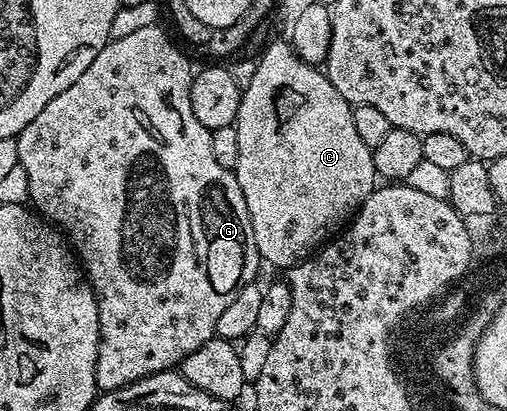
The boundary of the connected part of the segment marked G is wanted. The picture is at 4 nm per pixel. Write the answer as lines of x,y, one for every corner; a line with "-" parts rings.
153,24
143,29
132,31
123,38
110,39
108,44
95,54
95,62
63,90
63,94
55,94
42,112
37,115
16,136
19,146
17,163
20,171
25,171
29,179
29,196
32,207
48,223
56,226
67,237
88,281
97,296
99,310
99,350
95,378
101,392
119,390
147,374
159,374
168,368
176,369
187,354
199,350
208,340
217,336
217,323
223,310
243,290
243,286
254,283
258,279
257,267
262,267
261,255
255,250
255,234
251,230
251,214
247,214
247,202
243,202
243,190
239,190
236,175
230,169
219,166
215,162
215,153
211,150
211,129
203,126
199,118
195,118
195,110
191,110
191,86
195,68
177,49
178,41
172,35

